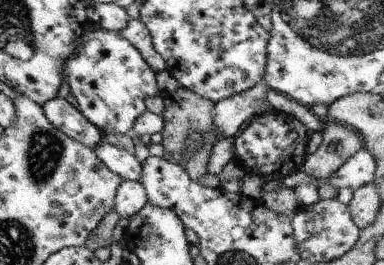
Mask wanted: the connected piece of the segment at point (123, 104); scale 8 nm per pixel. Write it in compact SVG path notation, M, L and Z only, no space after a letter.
M93 27L93 30L87 29L82 33L80 38L74 52L76 57L64 61L62 82L65 78L78 110L101 134L130 134L136 118L147 110L144 99L160 93L155 71L140 52L117 32Z

